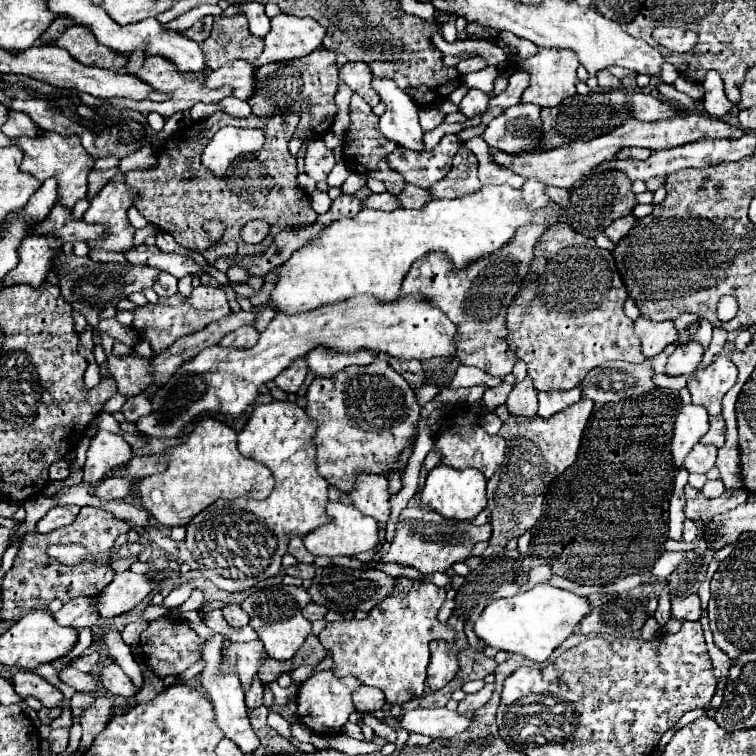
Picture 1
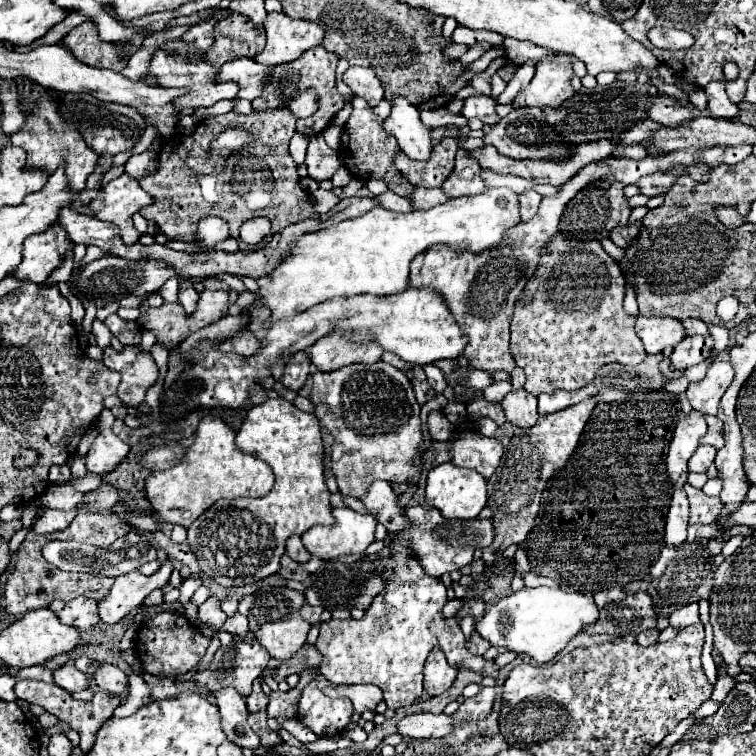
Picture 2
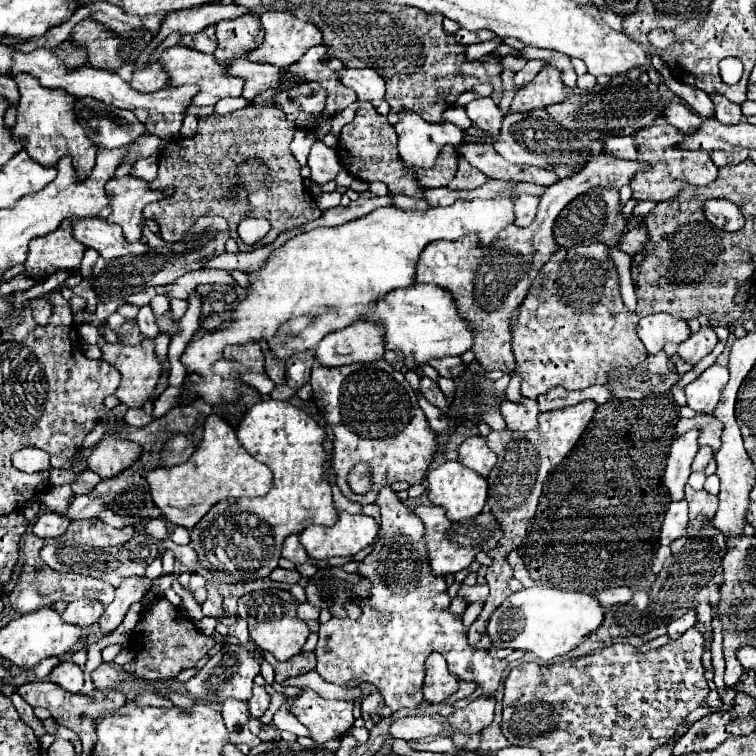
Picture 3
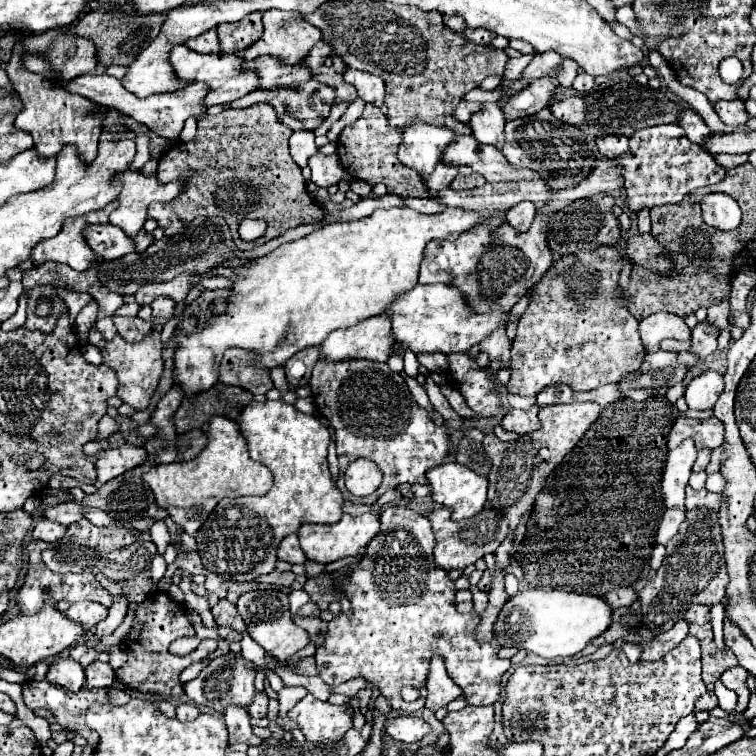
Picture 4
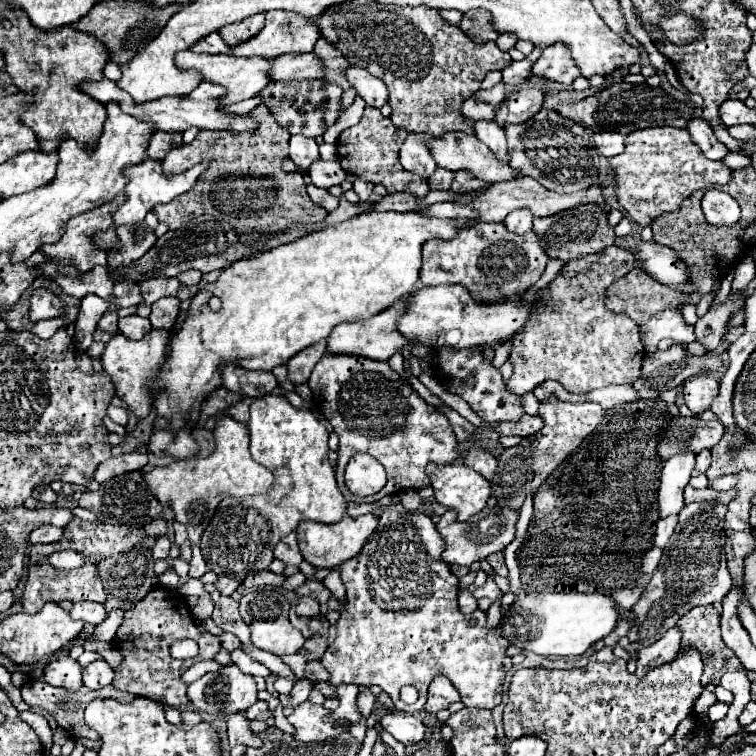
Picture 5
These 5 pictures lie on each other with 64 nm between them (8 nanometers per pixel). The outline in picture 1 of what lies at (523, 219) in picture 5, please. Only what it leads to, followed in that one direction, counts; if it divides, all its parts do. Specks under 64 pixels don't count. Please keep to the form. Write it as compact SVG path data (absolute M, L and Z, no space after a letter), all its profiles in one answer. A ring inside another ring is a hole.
M528 180L522 188L522 198L528 206L528 210L536 210L536 208L542 208L550 198L544 194L544 184L538 182L538 180Z

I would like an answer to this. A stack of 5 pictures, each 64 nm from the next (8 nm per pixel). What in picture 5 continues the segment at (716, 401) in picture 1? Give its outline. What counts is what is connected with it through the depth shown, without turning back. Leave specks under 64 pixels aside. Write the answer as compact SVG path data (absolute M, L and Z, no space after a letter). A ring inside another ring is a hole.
M706 374L694 376L694 378L684 382L682 396L684 396L686 406L692 412L700 414L700 412L708 410L710 404L714 402L714 398L718 396L718 382L712 376L706 376Z

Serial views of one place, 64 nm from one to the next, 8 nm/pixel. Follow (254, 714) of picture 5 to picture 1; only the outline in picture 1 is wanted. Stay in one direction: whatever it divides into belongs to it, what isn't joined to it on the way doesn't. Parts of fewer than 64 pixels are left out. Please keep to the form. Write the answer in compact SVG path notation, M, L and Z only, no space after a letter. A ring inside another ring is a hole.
M254 678L252 688L246 692L246 706L248 706L250 710L252 710L252 708L258 708L258 706L264 704L264 700L262 700L262 690L264 690L262 682L260 682L258 678Z

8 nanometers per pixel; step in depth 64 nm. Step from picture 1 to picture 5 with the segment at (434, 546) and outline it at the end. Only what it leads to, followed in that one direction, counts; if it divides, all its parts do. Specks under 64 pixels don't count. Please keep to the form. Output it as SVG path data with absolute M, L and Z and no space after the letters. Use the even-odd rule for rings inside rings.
M496 504L496 506L486 506L480 514L472 516L466 522L458 522L456 520L456 512L448 510L440 522L438 522L438 532L442 534L442 538L446 540L446 552L444 552L444 560L448 564L460 564L460 566L470 566L472 562L484 560L486 556L494 554L494 552L502 552L514 538L516 538L516 522L518 522L518 514L512 508L506 508L504 504Z

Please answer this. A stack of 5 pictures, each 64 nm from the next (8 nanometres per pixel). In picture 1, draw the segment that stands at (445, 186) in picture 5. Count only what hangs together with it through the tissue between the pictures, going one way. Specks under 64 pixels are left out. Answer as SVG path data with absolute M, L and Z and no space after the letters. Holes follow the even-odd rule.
M450 134L444 136L436 148L422 154L414 154L398 146L388 156L388 164L392 170L402 174L408 184L418 184L420 188L432 188L452 168L452 158L458 152L460 144L462 142Z

